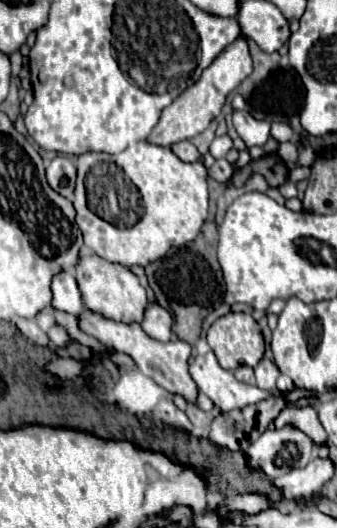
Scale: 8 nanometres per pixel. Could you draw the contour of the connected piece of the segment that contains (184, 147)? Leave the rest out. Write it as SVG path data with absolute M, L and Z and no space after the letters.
M183 140L183 142L173 144L171 150L173 150L183 162L195 162L195 160L199 160L199 152L197 152L197 148L195 148L189 140Z

